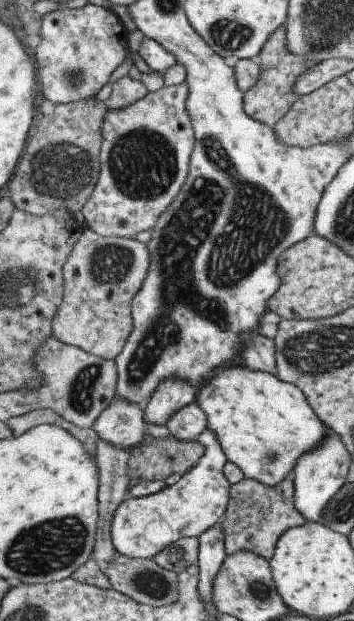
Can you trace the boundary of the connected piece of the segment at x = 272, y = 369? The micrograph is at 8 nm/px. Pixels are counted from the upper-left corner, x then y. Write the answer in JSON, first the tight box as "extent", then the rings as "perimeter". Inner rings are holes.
{"extent":[241,332,279,377],"perimeter":[[[245,332],[245,344],[249,344],[249,346],[243,351],[241,361],[247,368],[259,370],[259,372],[269,372],[269,374],[275,374],[275,376],[279,377],[277,373],[277,348],[275,347],[274,340],[267,338],[267,336],[263,336],[262,333],[253,334],[253,332]]]}

